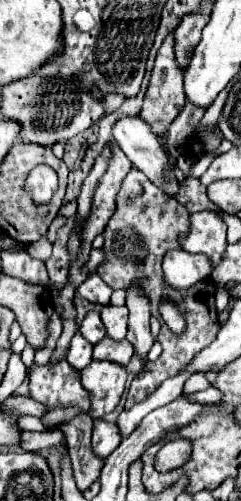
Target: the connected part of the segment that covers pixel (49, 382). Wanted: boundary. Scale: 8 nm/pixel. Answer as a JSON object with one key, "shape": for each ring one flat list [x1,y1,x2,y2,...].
{"shape":[[65,358,57,360,55,364,47,362,45,366,39,366,33,362,29,368,27,388,29,388,29,396,33,400,47,406,47,412,41,416,41,422,47,426,47,430,57,428,59,424,75,418,75,416,87,414,91,408,91,394,81,384,81,372,77,368,71,368,71,364]]}

